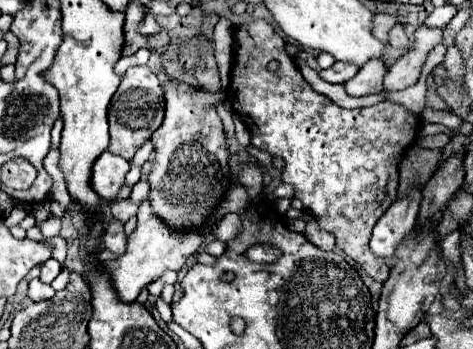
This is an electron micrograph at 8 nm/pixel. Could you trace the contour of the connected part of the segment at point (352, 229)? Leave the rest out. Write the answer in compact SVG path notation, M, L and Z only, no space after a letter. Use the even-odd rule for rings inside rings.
M249 19L247 23L235 27L235 51L227 99L233 111L247 125L251 133L251 143L261 151L271 149L271 157L283 157L285 167L281 173L281 181L295 187L295 197L303 203L303 209L311 211L317 223L335 235L337 247L343 249L353 261L357 261L373 279L381 283L387 281L391 275L391 267L369 251L369 237L377 219L397 199L399 175L395 157L413 143L421 119L407 111L403 105L389 101L363 109L341 109L327 97L315 93L311 85L303 79L295 61L287 55L285 39L265 19ZM269 61L279 61L277 73L271 73L267 69Z

